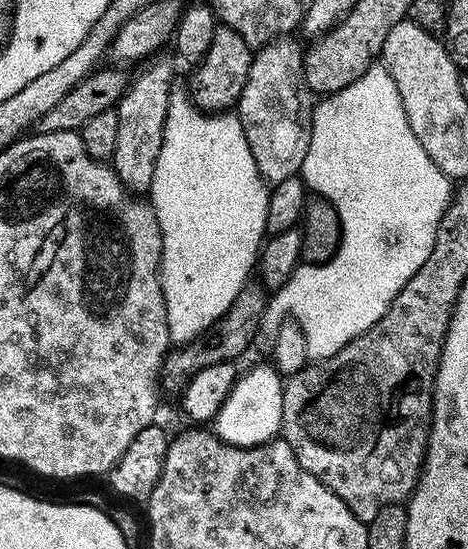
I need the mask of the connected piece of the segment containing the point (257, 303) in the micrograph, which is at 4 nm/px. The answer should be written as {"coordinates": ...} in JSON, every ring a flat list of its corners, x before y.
{"coordinates":[[249,281,240,290,240,295,234,300,234,304,212,325,210,333,199,344,188,344,183,348,171,351,163,360,162,378,166,383,187,383,189,378,197,374,204,366,213,366,219,362,232,362,239,354,248,350,248,345,259,335,264,321,264,312,268,308,270,298,264,286,259,281]]}

